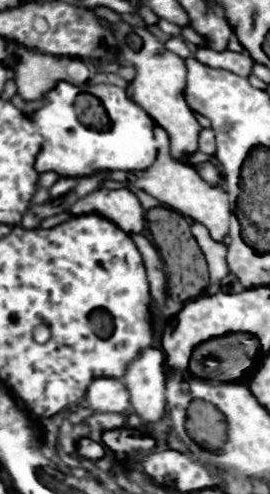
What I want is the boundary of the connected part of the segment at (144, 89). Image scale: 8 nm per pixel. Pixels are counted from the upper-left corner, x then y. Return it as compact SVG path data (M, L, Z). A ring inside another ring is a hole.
M136 27L136 33L142 37L144 45L138 53L128 55L128 63L136 67L136 77L128 85L126 93L130 99L134 99L160 127L166 129L170 137L170 149L174 159L184 161L186 155L192 155L198 151L198 133L200 123L194 117L194 111L188 107L184 99L184 87L186 87L186 63L170 53L146 27Z

